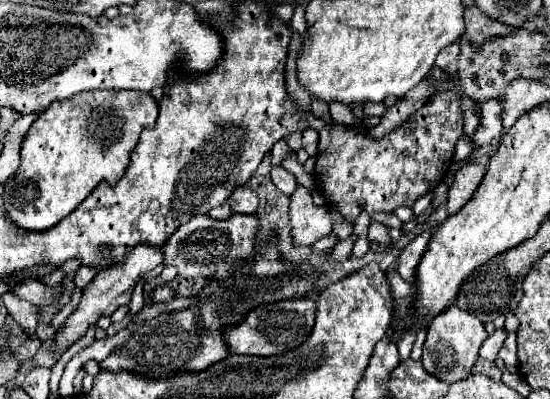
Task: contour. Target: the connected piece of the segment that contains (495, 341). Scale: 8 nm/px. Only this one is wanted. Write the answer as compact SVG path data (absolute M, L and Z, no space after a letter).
M497 329L493 335L489 335L489 337L485 339L485 343L481 345L479 355L481 355L483 359L495 361L495 359L497 359L497 353L499 353L499 349L501 349L501 345L503 345L503 341L505 341L505 329Z

